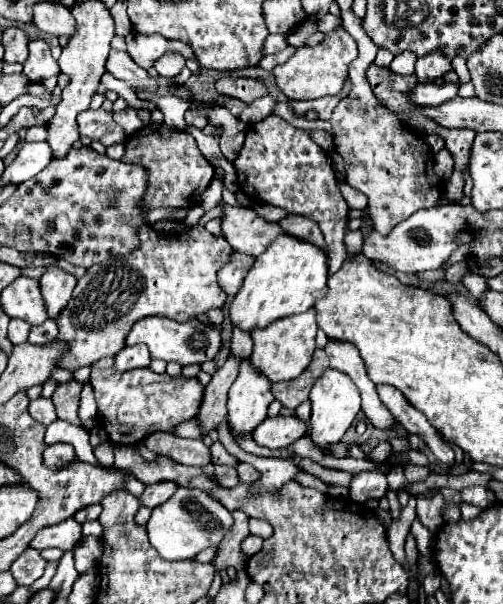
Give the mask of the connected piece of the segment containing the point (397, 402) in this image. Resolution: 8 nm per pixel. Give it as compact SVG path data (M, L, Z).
M379 384L377 386L377 392L383 400L383 404L393 412L393 416L397 418L397 422L409 432L409 434L417 434L425 440L425 444L429 446L429 450L433 452L433 456L447 464L447 466L453 466L455 464L455 452L449 444L443 442L443 438L439 436L439 432L429 424L429 420L419 412L415 410L407 400L405 396L399 396L399 390L393 390L391 386L385 386L385 384Z

